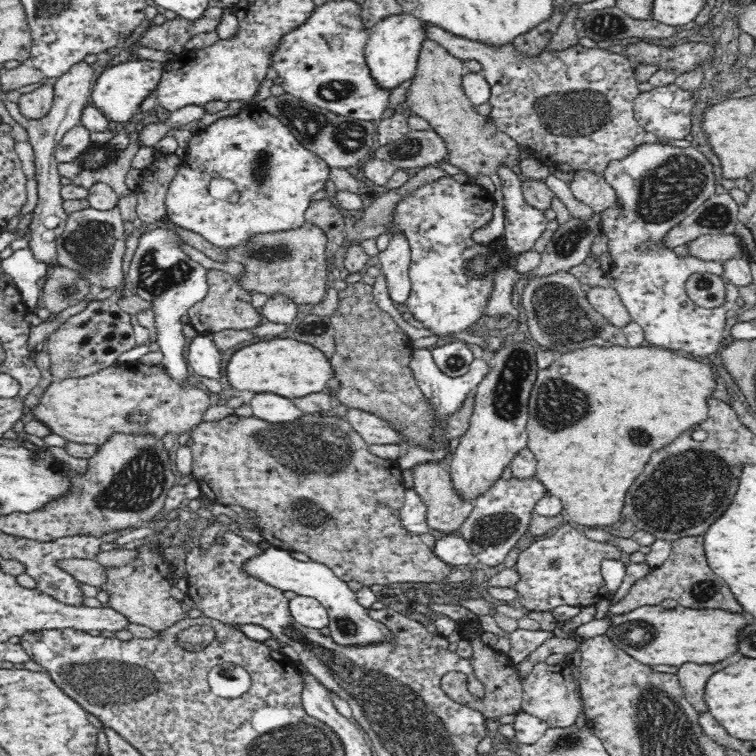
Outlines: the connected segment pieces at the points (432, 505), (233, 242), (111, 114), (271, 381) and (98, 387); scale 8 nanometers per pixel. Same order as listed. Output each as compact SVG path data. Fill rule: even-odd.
M418 462L410 469L412 470L413 488L427 506L427 523L431 530L456 533L472 512L474 501L459 495L454 488L450 471L445 470L438 462Z
M246 108L236 116L216 120L194 133L181 162L184 167L172 179L165 198L168 219L222 248L244 244L254 234L292 230L304 225L310 198L325 187L330 172L326 161L297 145L286 125L259 108Z
M123 59L118 65L107 67L95 80L91 93L91 104L112 123L119 127L139 118L138 111L143 102L157 91L164 67L158 61Z
M276 337L246 347L240 346L230 358L226 372L230 384L238 390L270 392L289 399L329 392L329 384L336 378L331 359L311 344L291 337Z
M133 361L112 365L82 378L54 380L30 410L33 419L66 441L100 446L114 432L149 432L158 438L168 432L182 434L200 424L202 414L214 399L201 385L180 385L159 365Z

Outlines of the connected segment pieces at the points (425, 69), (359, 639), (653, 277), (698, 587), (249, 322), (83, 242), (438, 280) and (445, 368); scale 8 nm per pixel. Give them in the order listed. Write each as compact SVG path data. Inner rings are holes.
M426 39L405 102L417 116L428 121L433 132L445 143L448 150L445 161L462 170L464 174L474 178L480 175L490 177L497 174L502 165L513 169L519 165L524 148L498 130L498 126L490 117L476 112L476 106L472 105L461 86L465 74L462 59L452 56L441 44Z
M270 546L260 555L247 559L241 567L241 572L282 592L292 591L299 596L311 597L319 601L329 614L330 633L336 644L355 646L378 642L378 640L392 640L391 632L380 622L374 622L368 617L367 609L358 604L355 593L350 590L346 582L337 578L328 566L312 560L300 562L295 560L291 553Z
M649 138L624 158L608 162L602 176L616 191L616 201L618 201L618 207L609 207L599 214L600 231L606 237L606 251L612 258L610 268L605 272L603 283L617 290L621 301L629 310L631 320L643 328L646 344L674 352L688 353L693 357L711 356L716 353L717 349L722 346L720 342L722 342L722 330L726 324L726 312L736 308L736 299L740 296L738 286L732 284L724 276L722 262L706 261L690 255L680 257L665 242L672 228L695 212L712 194L718 191L715 188L717 180L714 179L710 161L693 147L677 148ZM694 273L710 273L722 277L726 294L720 306L704 308L698 306L687 295L685 282Z
M703 535L682 537L675 541L670 541L671 554L660 566L652 570L642 580L638 580L628 596L624 600L609 606L610 614L614 616L622 616L622 614L630 614L632 610L640 608L640 606L654 606L662 603L664 600L676 600L678 605L686 608L700 610L700 608L722 608L729 612L742 612L744 608L736 602L736 598L732 596L730 588L724 580L717 577L707 564L703 545Z
M211 269L206 272L206 283L208 283L206 296L187 312L189 322L200 335L224 329L247 330L254 328L258 322L263 320L260 309L254 308L250 301L252 294L242 289L240 285L236 285L234 277L229 273Z
M90 207L67 214L66 226L62 234L54 240L57 250L56 262L79 272L96 291L101 286L119 286L120 290L124 290L122 256L126 248L126 238L122 236L122 224L117 207L109 211L98 211Z
M450 175L442 176L434 182L418 187L404 199L397 208L394 224L388 234L396 227L401 228L409 240L411 246L411 263L409 266L410 294L406 300L406 306L412 316L422 322L422 327L433 334L450 336L468 330L474 322L483 319L482 314L488 304L488 296L492 292L494 271L490 271L483 279L472 279L466 275L464 264L474 256L488 258L486 245L476 244L472 241L472 232L490 222L493 216L493 208L497 205L494 194L473 182L458 183Z
M462 342L434 348L431 355L438 369L449 377L464 376L471 370L475 360L472 352Z

